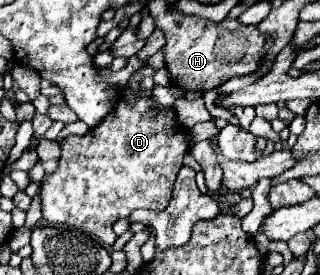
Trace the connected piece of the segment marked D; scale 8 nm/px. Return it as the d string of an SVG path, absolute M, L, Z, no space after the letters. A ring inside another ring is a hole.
M144 93L134 107L120 101L108 117L86 135L60 139L60 159L54 173L44 175L40 187L42 219L54 227L76 227L104 245L114 245L112 225L134 209L166 209L176 173L188 145L172 145L172 137L184 129L172 113L152 117L148 113L156 103Z

